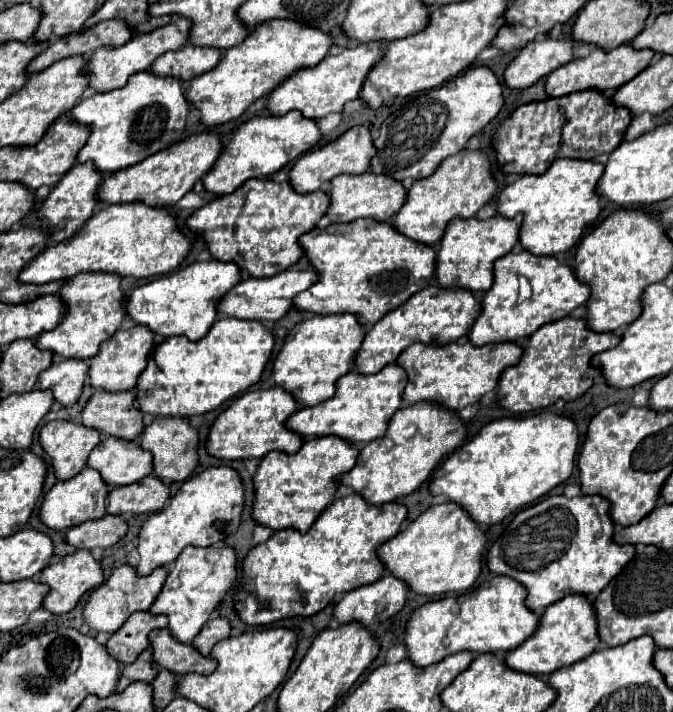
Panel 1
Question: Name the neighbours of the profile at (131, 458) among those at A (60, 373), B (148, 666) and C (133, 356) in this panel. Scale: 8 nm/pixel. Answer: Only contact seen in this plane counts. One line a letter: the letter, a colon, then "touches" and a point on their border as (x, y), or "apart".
A: apart
B: apart
C: apart

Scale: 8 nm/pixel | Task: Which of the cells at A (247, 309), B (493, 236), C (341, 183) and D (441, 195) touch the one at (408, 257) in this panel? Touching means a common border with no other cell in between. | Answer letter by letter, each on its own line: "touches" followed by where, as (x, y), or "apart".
A: touches (307, 288)
B: touches (435, 264)
C: touches (363, 218)
D: touches (409, 237)

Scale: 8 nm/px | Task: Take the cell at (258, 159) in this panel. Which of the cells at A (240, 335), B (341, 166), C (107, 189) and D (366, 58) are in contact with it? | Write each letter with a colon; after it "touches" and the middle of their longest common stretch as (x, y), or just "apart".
A: apart
B: touches (304, 153)
C: touches (214, 161)
D: touches (294, 110)

